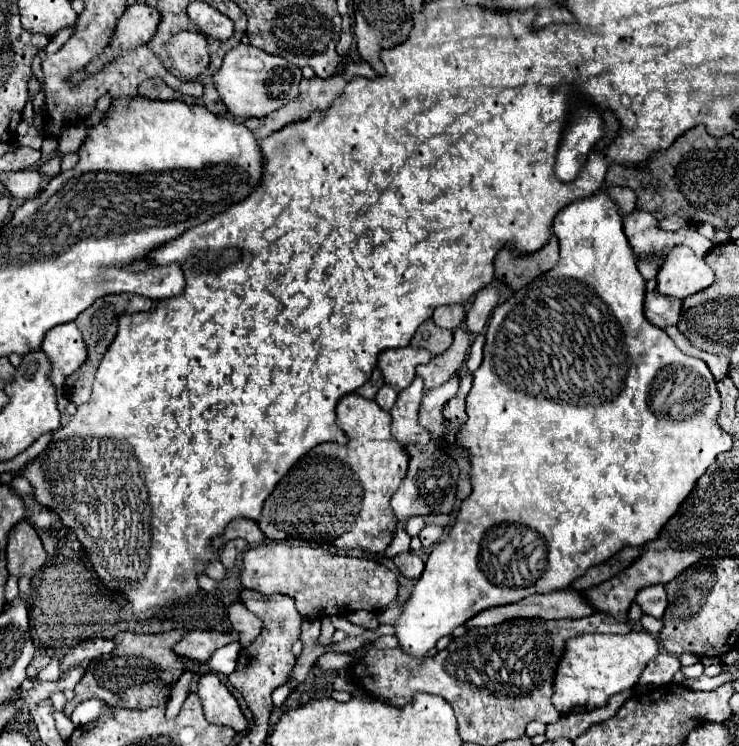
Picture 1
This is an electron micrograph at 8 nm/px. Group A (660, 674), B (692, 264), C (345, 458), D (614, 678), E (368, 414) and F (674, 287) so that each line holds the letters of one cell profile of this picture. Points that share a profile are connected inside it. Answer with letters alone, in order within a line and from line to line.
A
B F
C E
D

